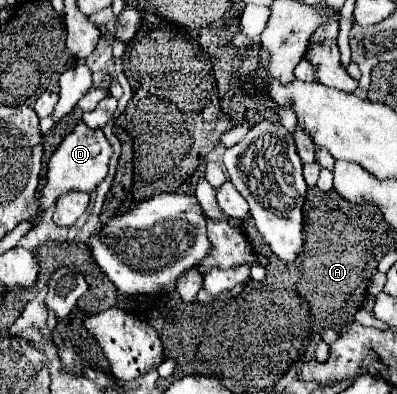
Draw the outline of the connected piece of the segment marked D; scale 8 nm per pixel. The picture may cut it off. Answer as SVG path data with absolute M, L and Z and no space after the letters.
M83 122L75 126L75 130L63 138L63 142L57 146L53 156L49 158L49 172L47 172L47 184L41 194L41 210L47 210L55 204L55 200L69 190L83 190L91 192L95 190L107 176L107 164L111 158L111 146L103 134L103 130L91 130Z

